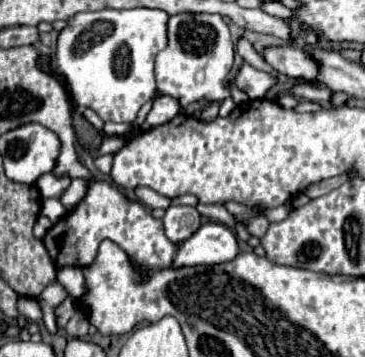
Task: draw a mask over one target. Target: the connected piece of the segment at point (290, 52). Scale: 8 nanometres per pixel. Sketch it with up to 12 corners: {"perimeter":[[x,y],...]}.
{"perimeter":[[267,47],[265,61],[287,77],[315,79],[319,61],[293,47]]}

